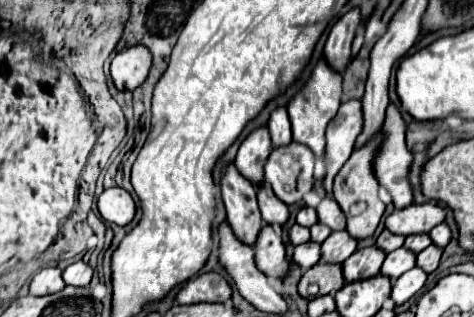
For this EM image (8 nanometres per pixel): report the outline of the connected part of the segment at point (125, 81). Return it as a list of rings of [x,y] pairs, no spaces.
[[[142,44],[116,54],[112,60],[112,66],[110,66],[114,86],[120,92],[136,90],[146,80],[150,64],[152,64],[150,50],[146,50],[146,46],[142,46]]]

